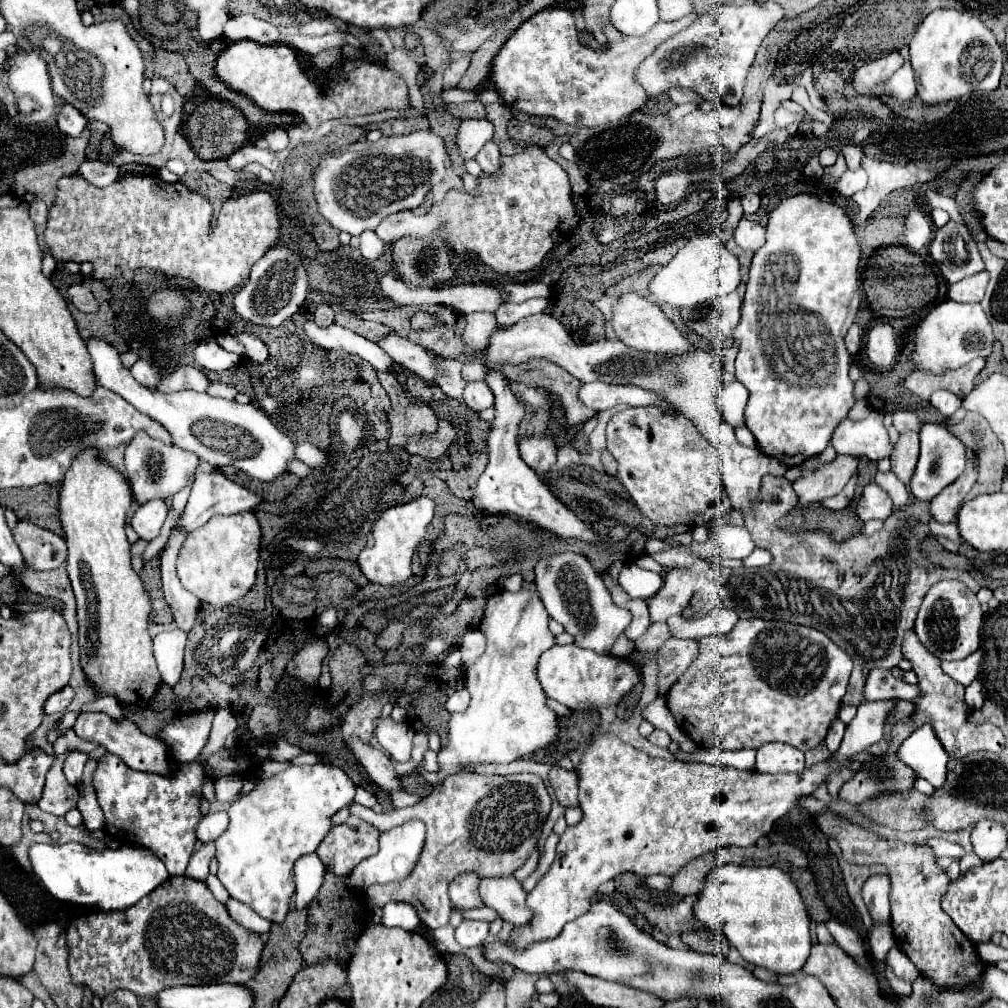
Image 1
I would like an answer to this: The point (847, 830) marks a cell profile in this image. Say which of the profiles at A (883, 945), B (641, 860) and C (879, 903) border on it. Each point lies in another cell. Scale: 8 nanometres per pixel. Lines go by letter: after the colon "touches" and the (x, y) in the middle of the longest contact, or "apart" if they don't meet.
A: touches (893, 935)
B: touches (801, 799)
C: touches (888, 901)

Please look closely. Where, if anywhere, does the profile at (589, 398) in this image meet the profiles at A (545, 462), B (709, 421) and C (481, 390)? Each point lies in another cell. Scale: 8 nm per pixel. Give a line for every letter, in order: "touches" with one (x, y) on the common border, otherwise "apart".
A: apart
B: touches (626, 385)
C: apart

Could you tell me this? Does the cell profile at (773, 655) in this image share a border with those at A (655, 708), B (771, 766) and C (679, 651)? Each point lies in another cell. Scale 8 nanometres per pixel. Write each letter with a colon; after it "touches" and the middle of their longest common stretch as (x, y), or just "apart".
A: touches (677, 723)
B: touches (783, 743)
C: touches (686, 669)

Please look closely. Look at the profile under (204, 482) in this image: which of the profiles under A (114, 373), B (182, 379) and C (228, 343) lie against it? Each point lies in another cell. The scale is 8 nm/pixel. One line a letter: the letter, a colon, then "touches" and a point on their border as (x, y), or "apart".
A: touches (212, 465)
B: apart
C: apart

